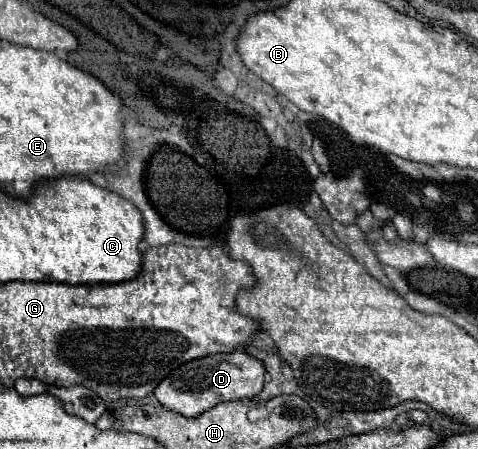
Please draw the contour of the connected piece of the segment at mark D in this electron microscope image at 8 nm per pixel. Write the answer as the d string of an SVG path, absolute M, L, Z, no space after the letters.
M235 350L229 354L211 354L205 358L197 358L185 362L177 370L173 370L155 390L155 398L167 410L173 410L183 416L199 416L205 410L231 400L253 400L259 396L265 384L265 364L243 350Z

